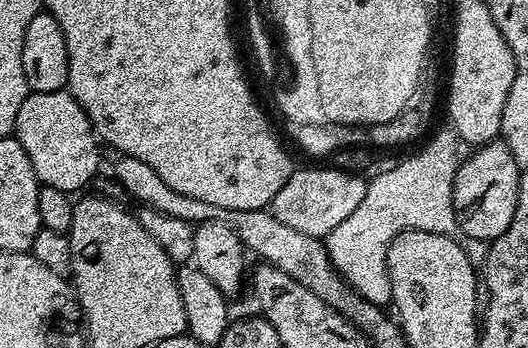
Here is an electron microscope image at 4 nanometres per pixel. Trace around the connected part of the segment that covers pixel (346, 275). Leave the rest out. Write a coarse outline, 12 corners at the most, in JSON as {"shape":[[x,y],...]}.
{"shape":[[455,132],[371,178],[328,233],[353,291],[392,305],[388,248],[457,232]]}

